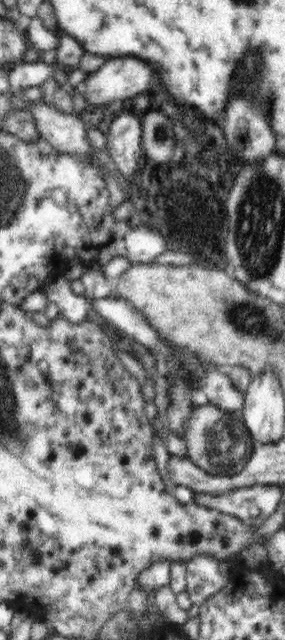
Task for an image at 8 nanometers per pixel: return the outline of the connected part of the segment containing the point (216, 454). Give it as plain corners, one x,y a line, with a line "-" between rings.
208,403
195,406
183,432
189,460
210,475
235,476
246,467
254,452
254,439
238,413
228,412

